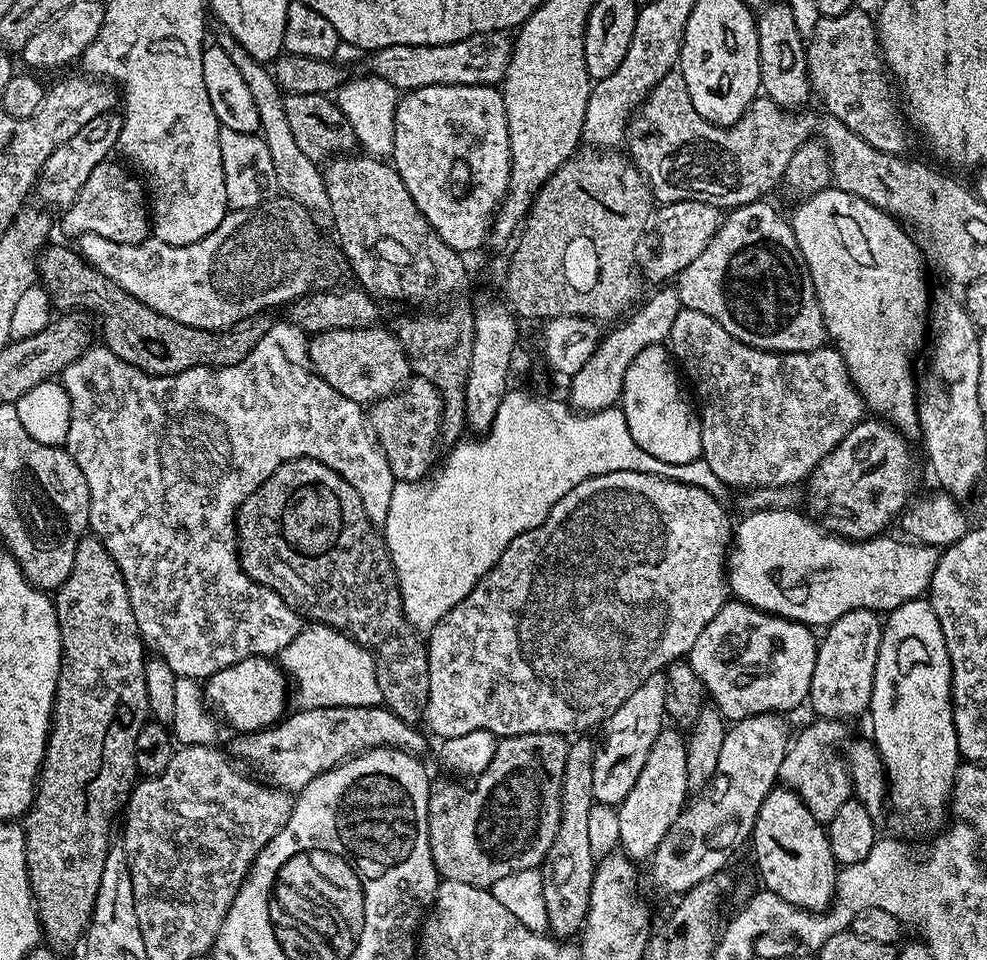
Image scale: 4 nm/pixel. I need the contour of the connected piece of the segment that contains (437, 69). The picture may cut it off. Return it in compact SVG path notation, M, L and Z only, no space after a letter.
M482 32L442 46L388 46L371 53L369 71L400 92L430 85L497 85L512 57L513 41L504 32Z

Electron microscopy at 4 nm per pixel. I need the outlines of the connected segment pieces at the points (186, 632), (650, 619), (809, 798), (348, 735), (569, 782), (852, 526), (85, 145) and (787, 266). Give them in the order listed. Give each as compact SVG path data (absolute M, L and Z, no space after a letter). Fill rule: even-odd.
M273 322L270 326L270 330L266 332L266 338L262 338L262 342L258 342L258 346L254 346L254 350L250 350L250 354L246 354L246 358L242 358L242 362L238 362L234 366L226 366L225 368L210 368L207 366L201 366L198 368L191 368L185 372L179 372L177 376L147 376L142 370L138 370L134 366L130 366L118 358L115 354L103 346L93 346L88 351L83 352L80 357L74 362L70 362L70 366L66 366L62 373L62 383L66 394L70 398L72 403L72 417L70 418L70 430L68 431L68 439L66 441L66 451L74 458L74 462L78 466L78 470L82 470L82 474L86 478L86 486L90 490L90 514L88 515L88 523L91 531L100 539L100 541L106 546L108 553L114 558L114 562L120 568L122 578L126 582L126 590L130 594L130 606L134 610L134 618L138 622L138 630L140 635L149 649L157 648L155 650L158 656L165 660L166 664L170 666L178 677L188 677L197 681L203 681L205 678L213 676L218 670L222 670L226 666L234 666L238 662L242 662L246 658L251 656L266 656L269 658L275 657L286 646L290 646L290 642L294 642L294 638L302 630L301 613L297 612L292 607L289 612L250 612L250 608L242 608L242 596L236 596L240 598L236 608L234 606L228 606L228 598L230 602L234 602L234 592L226 592L226 572L230 572L230 568L226 568L226 554L224 554L224 526L230 526L230 518L236 517L236 513L239 511L240 504L250 494L258 490L258 486L270 478L280 464L287 460L296 460L300 456L309 456L311 460L317 460L322 462L326 466L330 466L330 470L337 472L342 478L346 478L346 482L350 482L350 486L354 486L354 490L358 490L358 494L362 498L364 503L364 509L366 514L370 518L370 522L377 526L383 526L386 522L386 514L390 510L390 494L394 494L394 486L398 483L394 473L390 470L390 462L386 462L384 452L381 450L380 445L376 443L375 436L372 435L369 425L366 423L366 412L361 405L351 401L350 398L343 397L342 394L334 390L333 386L327 385L319 373L313 371L311 358L308 356L309 337L299 328L299 326L291 324L289 322ZM192 388L196 388L196 404L192 404Z
M618 470L610 474L598 474L586 478L586 482L578 482L578 486L574 486L574 490L570 490L570 494L563 496L554 506L554 510L550 510L548 517L538 526L534 526L534 530L518 534L518 538L514 538L514 542L510 542L510 546L506 546L502 558L498 558L496 565L476 583L474 590L470 590L470 594L466 594L466 598L462 598L462 602L458 602L458 606L450 609L433 626L431 632L427 633L426 647L428 650L428 669L430 670L430 690L422 717L423 723L425 725L428 723L429 729L427 728L427 731L429 733L431 733L430 731L437 732L438 737L445 740L468 734L474 730L490 731L497 738L530 734L531 732L559 732L561 734L576 732L572 734L580 734L583 733L580 732L583 728L592 728L596 723L597 727L614 710L618 710L618 706L622 706L622 702L626 702L626 698L630 698L630 694L634 694L634 690L638 690L652 675L663 673L669 664L687 657L684 655L695 644L697 647L701 643L706 626L710 626L710 618L714 618L714 614L718 614L718 610L726 602L726 565L730 555L730 545L734 539L734 524L733 521L728 521L723 506L716 499L717 497L713 493L702 490L694 484L683 484L677 480L667 480L664 476L655 476L649 472L635 472L634 470Z
M816 718L813 721L813 724L806 725L797 736L795 733L794 739L789 743L786 758L782 758L779 783L802 797L805 806L810 810L810 814L814 814L816 820L827 826L834 818L834 814L838 814L839 808L853 795L852 778L848 775L848 765L841 756L842 744L840 748L840 740L847 741L849 739L849 725L842 720Z
M350 702L346 706L330 706L329 708L300 708L296 713L285 715L282 722L277 722L270 728L261 728L258 732L236 734L229 742L227 751L237 761L245 760L251 771L257 777L263 778L271 787L282 788L289 794L298 794L318 774L328 772L350 756L359 756L371 748L401 748L404 752L423 753L425 733L415 724L407 724L398 714L394 714L386 706L375 708L372 704L356 704Z
M584 738L573 739L568 746L566 766L562 774L562 818L558 834L554 834L554 846L550 846L548 859L542 865L542 898L546 898L548 932L556 938L572 938L583 929L594 873L588 826L594 803L592 795L597 745L580 739Z
M865 418L860 423L850 430L850 434L846 434L846 438L842 438L842 442L838 442L838 446L834 450L830 450L830 454L826 454L826 458L822 458L822 462L811 472L806 479L806 486L808 486L808 504L821 516L823 527L827 531L844 537L845 540L869 540L875 536L881 535L885 531L884 528L888 523L895 521L897 517L904 512L906 505L913 499L912 491L916 488L916 475L919 474L920 468L916 465L916 460L912 457L912 452L908 449L905 433L901 432L899 428L893 426L887 419L884 418Z
M116 110L98 114L98 118L86 122L86 126L82 126L82 130L78 130L78 134L74 134L74 138L70 138L70 142L58 146L58 150L54 150L54 154L50 154L46 166L40 172L40 179L36 181L34 192L35 195L40 195L41 202L39 201L39 203L41 205L49 204L49 206L44 205L49 209L65 210L70 207L78 198L78 192L82 190L86 178L90 178L90 170L94 170L94 166L98 166L113 155L112 148L114 152L120 143L123 121L123 115Z
M761 198L731 209L721 219L720 228L686 270L674 277L674 287L683 307L698 310L706 318L714 318L726 334L767 352L809 352L826 344L824 319L818 306L816 291L808 273L802 250L796 241L791 223L776 213L772 204Z

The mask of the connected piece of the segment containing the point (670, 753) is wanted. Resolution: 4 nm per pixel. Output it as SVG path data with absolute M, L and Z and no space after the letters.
M665 727L654 742L654 746L650 746L650 754L646 754L646 762L642 766L642 774L638 774L638 782L634 782L634 787L630 789L630 794L626 794L626 798L618 806L618 830L620 831L619 847L622 849L625 856L633 862L647 861L658 850L658 846L665 843L669 839L668 831L671 833L676 827L676 819L679 818L680 813L686 807L686 801L690 796L690 789L688 786L688 775L686 774L686 750L688 749L685 737L681 735L675 727Z

